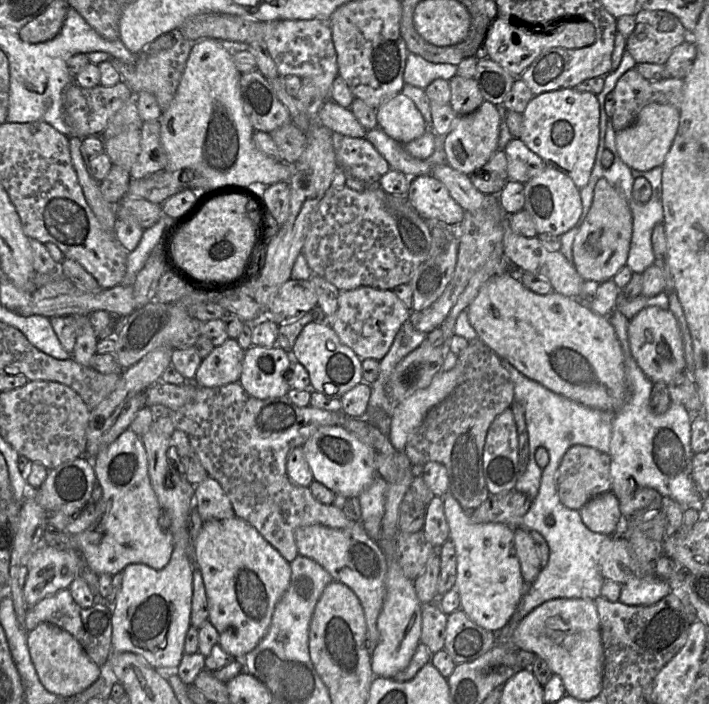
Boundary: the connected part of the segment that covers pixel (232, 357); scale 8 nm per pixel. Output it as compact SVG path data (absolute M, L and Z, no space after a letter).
M228 338L202 359L193 382L207 388L239 382L244 353L236 339Z

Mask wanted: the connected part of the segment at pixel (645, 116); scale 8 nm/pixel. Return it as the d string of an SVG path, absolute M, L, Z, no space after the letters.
M668 103L648 104L632 125L616 132L616 147L620 158L631 169L639 171L662 166L677 134L679 122L678 107Z

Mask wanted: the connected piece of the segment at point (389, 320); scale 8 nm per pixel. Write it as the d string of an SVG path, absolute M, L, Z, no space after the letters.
M361 286L340 291L338 309L328 324L334 329L341 342L351 348L361 359L380 361L389 351L396 334L410 317L409 310L392 290L380 290Z

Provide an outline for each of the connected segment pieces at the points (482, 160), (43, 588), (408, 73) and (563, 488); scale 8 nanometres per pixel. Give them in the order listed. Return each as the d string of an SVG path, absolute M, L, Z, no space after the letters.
M486 100L473 113L458 116L444 136L446 163L466 175L484 166L499 149L500 124L498 106Z
M41 544L28 560L28 573L24 585L24 600L27 607L69 588L79 570L79 557L82 557L81 551Z
M408 53L403 73L404 83L425 90L435 79L449 81L457 74L457 65L450 63L432 63L420 55Z
M575 444L564 454L555 474L555 483L560 502L574 510L580 510L590 499L611 491L610 456L596 448Z

